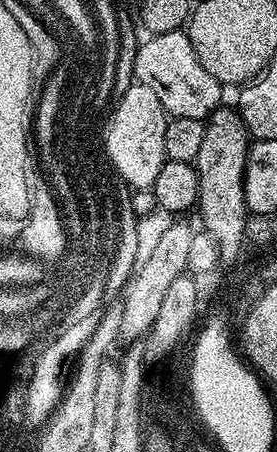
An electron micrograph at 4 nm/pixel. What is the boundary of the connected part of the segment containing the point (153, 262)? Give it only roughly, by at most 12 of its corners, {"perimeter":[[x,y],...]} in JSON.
{"perimeter":[[174,220],[136,268],[121,333],[148,334],[171,282],[186,272],[194,228]]}

